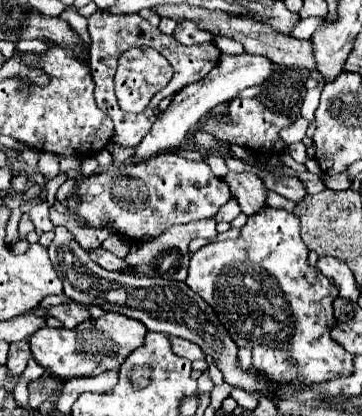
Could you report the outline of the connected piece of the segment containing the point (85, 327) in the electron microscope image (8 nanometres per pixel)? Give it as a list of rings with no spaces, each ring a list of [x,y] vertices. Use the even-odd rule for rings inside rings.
[[[105,313],[99,319],[89,319],[75,329],[53,329],[43,327],[31,335],[31,355],[33,359],[47,371],[51,371],[59,379],[71,377],[93,377],[103,371],[117,371],[125,357],[143,345],[147,329],[143,323],[135,319],[127,319],[127,315]],[[53,345],[53,347],[51,347]],[[53,357],[53,361],[51,361]]]

